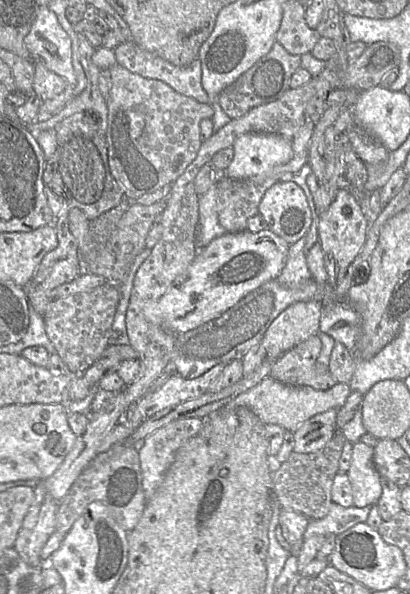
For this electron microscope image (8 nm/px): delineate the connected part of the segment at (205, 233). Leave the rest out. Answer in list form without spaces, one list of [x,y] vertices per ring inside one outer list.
[[[216,185],[199,196],[199,223],[196,237],[197,252],[213,239],[227,233],[221,226],[217,214]]]

